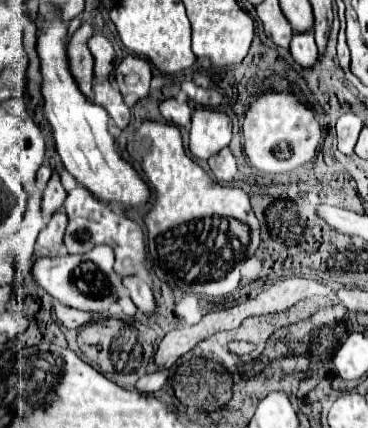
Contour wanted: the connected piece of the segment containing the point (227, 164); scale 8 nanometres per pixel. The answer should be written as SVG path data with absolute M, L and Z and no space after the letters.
M224 148L216 156L212 156L212 160L208 160L208 166L212 174L218 178L218 182L224 182L224 184L232 182L236 174L236 158L232 156L230 148Z

